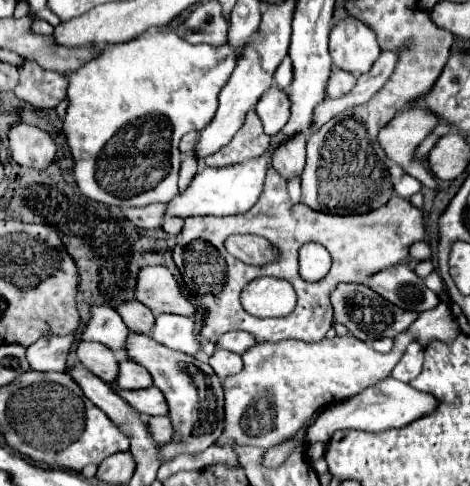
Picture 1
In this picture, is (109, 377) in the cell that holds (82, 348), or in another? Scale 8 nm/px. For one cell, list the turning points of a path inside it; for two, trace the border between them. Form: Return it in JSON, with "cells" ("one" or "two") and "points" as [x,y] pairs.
{"cells":"one","points":[[102,359]]}

